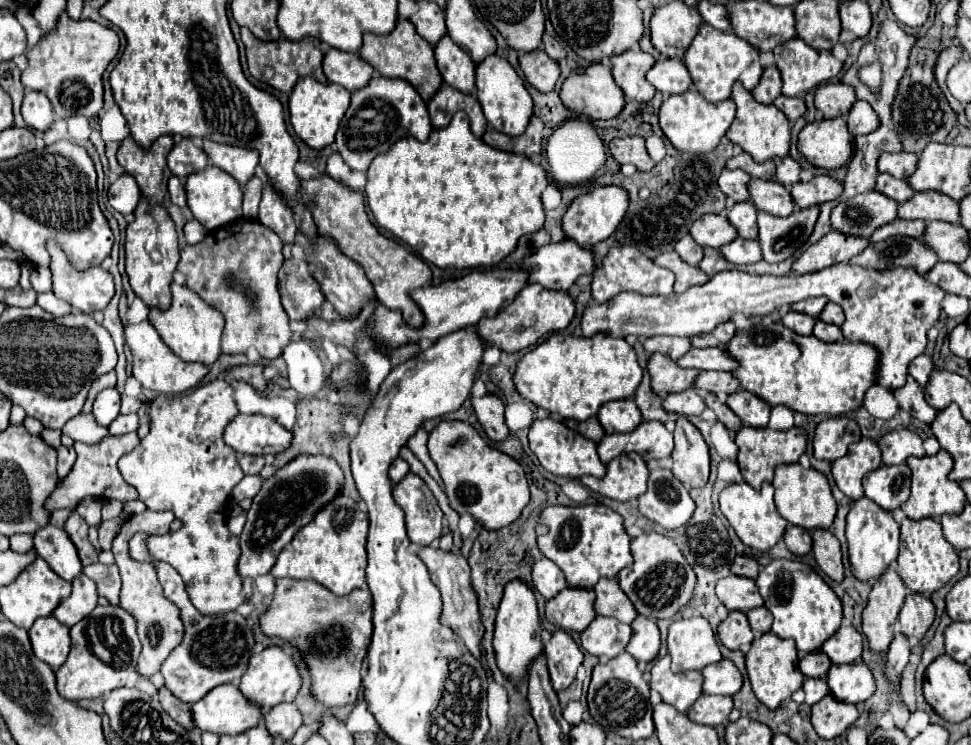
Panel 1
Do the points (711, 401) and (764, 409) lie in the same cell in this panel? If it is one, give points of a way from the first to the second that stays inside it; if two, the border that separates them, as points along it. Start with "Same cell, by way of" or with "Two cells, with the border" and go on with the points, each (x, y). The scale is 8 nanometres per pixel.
Two cells, with the border (726, 404), (740, 418), (743, 425)

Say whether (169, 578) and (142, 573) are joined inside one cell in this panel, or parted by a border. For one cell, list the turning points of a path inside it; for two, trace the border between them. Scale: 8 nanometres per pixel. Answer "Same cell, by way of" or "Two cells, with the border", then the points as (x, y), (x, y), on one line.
Two cells, with the border (129, 549), (129, 555), (134, 560), (141, 563), (150, 563), (153, 564), (153, 567), (156, 567), (157, 577), (165, 599), (172, 601), (176, 605)

